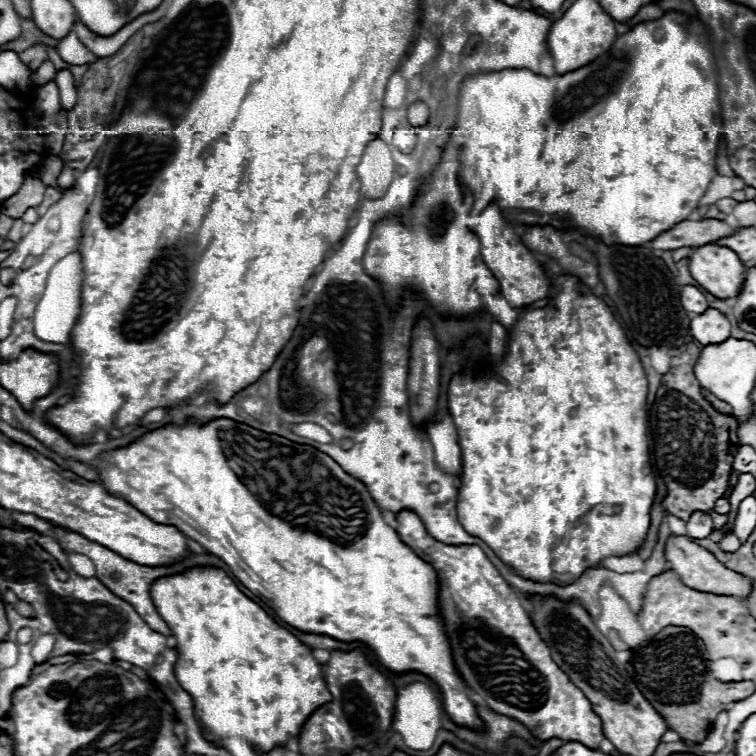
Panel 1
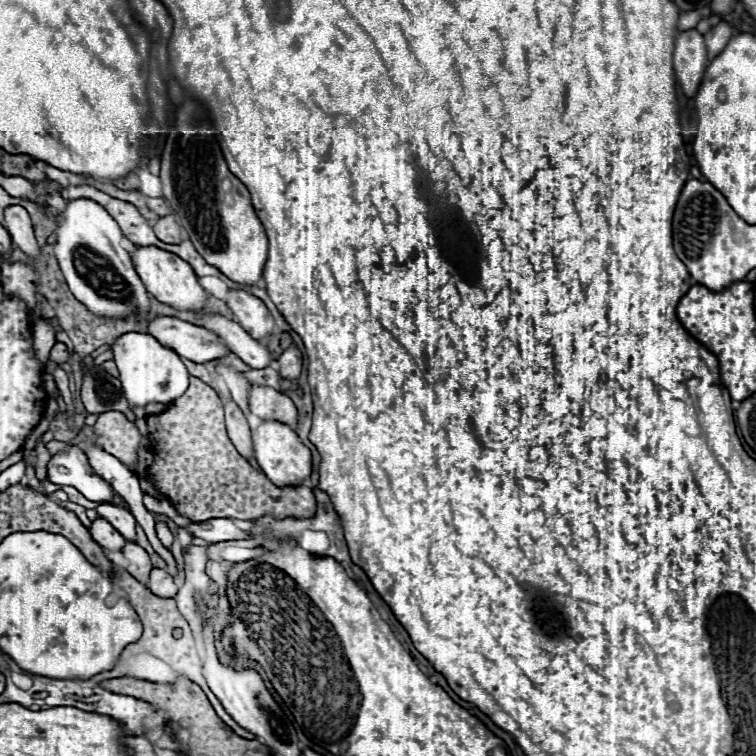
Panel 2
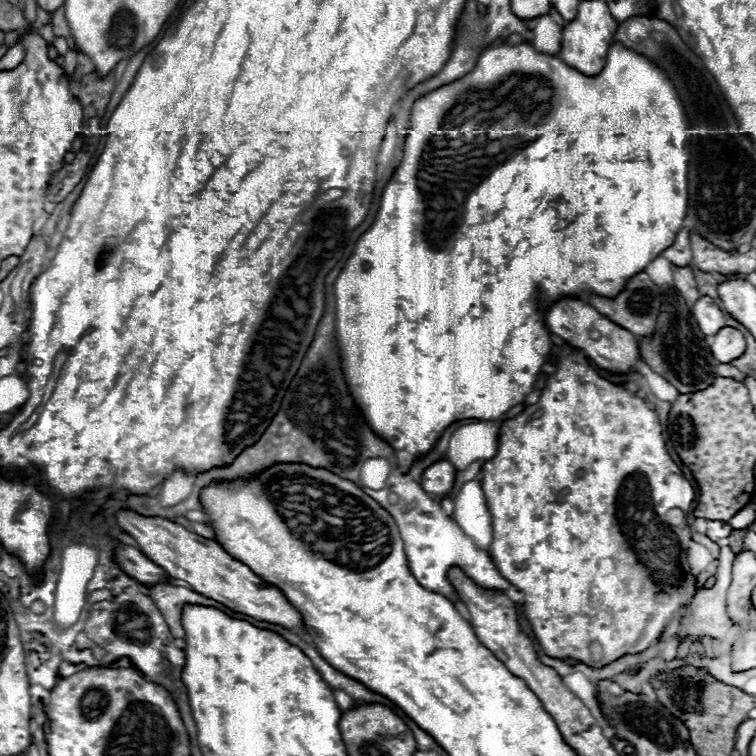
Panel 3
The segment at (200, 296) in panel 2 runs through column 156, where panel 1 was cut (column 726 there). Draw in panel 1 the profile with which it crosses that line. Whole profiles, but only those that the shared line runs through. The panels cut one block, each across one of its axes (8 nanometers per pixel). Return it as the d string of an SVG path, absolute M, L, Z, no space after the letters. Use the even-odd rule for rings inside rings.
M706 244L690 254L690 274L712 296L728 300L742 292L746 266L730 248Z

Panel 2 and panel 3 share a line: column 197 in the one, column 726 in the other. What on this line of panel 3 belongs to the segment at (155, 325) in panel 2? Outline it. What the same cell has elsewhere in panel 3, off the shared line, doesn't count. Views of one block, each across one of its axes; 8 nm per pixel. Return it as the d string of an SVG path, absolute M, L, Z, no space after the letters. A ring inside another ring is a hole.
M732 326L720 328L714 334L714 338L710 340L710 350L712 350L714 358L720 362L732 362L734 358L742 356L744 348L746 348L746 342L744 342L742 332Z

